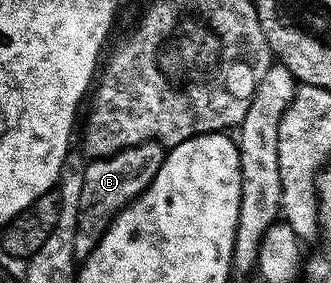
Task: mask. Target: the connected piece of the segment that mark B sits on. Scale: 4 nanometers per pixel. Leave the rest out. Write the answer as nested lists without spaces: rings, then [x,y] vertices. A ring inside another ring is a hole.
[[[153,140],[111,154],[109,158],[93,158],[85,165],[78,224],[74,232],[74,252],[77,259],[83,260],[92,253],[117,214],[150,185],[154,176],[158,176],[158,168],[162,168],[165,153],[165,147]]]

